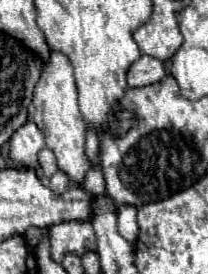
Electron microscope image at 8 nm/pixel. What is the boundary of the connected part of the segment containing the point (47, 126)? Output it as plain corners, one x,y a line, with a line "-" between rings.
50,51
50,59
44,63
40,81
34,89
34,99
28,109
28,119
38,125
38,129
46,137
46,147
54,151
58,167
70,177
72,185
80,185
90,163
84,155
86,141
86,123
78,109
78,93
74,81
74,67
70,59
60,51

